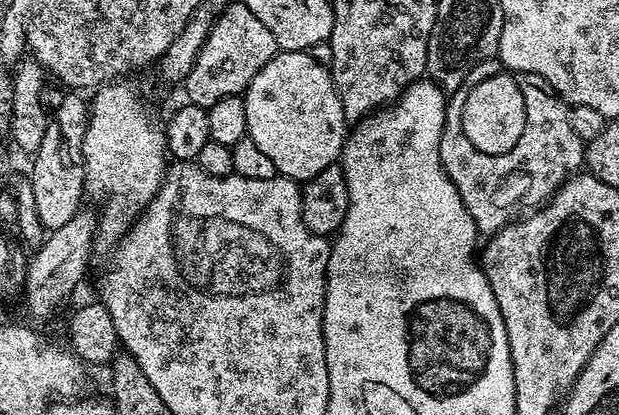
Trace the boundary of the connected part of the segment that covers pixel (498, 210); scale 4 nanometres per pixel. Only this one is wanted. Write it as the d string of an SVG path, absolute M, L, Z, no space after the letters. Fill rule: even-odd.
M491 59L482 61L464 79L464 83L455 93L449 94L446 103L444 131L440 135L440 159L448 179L460 191L460 199L464 199L464 207L468 207L468 215L476 223L479 234L493 235L499 233L505 225L511 225L543 206L562 184L575 176L584 165L584 142L572 131L570 109L565 101L555 93L554 88L540 75L531 73L514 73L524 97L524 109L527 111L527 122L520 141L506 154L486 155L478 151L475 144L464 133L464 105L470 89L476 87L484 79L503 72L501 61ZM476 165L532 165L532 169L516 169L508 173L480 173Z

